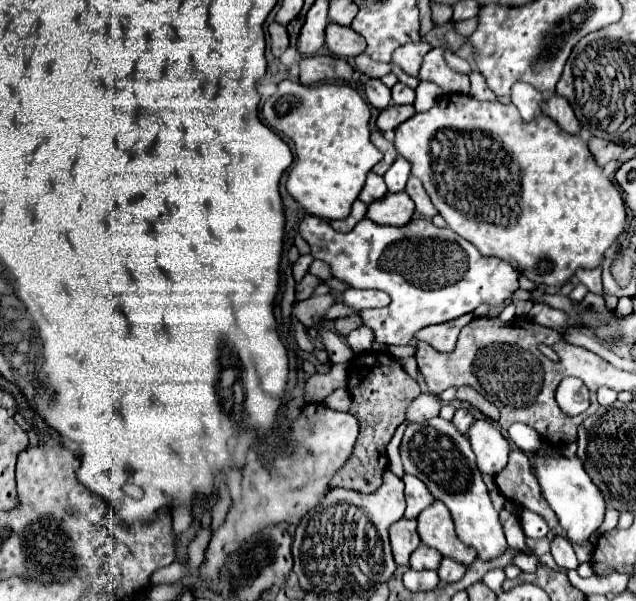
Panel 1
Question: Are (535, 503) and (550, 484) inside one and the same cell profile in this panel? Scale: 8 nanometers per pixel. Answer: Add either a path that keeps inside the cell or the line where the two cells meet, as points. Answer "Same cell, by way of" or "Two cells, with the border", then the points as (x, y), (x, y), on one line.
Two cells, with the border (530, 455), (536, 479), (540, 484), (542, 497), (556, 514), (557, 522), (560, 522), (560, 525), (565, 529), (568, 540)

